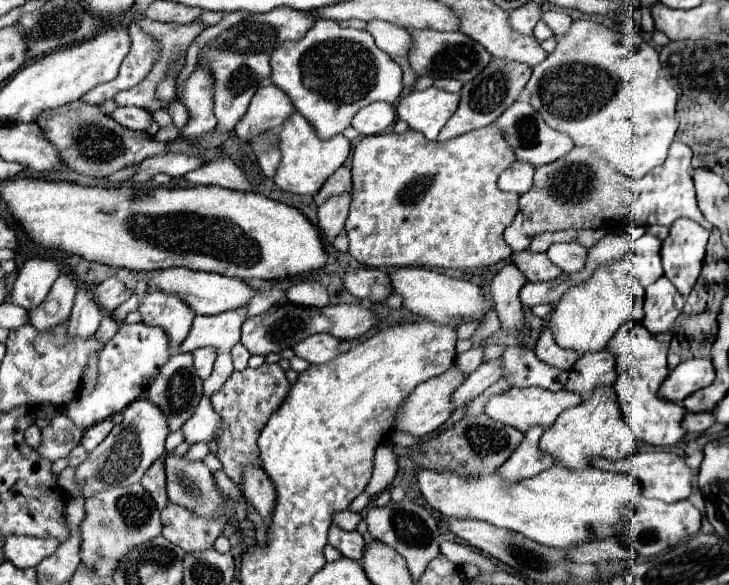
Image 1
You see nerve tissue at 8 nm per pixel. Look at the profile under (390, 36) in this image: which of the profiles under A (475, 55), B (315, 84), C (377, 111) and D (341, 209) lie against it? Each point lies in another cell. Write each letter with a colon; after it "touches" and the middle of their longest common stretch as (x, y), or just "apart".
A: touches (411, 41)
B: touches (377, 45)
C: apart
D: apart

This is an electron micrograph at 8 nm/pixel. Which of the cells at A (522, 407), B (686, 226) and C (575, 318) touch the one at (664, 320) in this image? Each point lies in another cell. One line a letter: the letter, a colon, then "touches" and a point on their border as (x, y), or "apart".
A: apart
B: touches (673, 285)
C: touches (642, 304)

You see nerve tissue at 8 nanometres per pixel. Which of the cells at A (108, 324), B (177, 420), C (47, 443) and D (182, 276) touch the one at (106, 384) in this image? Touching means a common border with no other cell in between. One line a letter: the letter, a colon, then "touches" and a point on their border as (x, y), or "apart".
A: touches (114, 334)
B: touches (157, 374)
C: touches (72, 420)
D: apart

